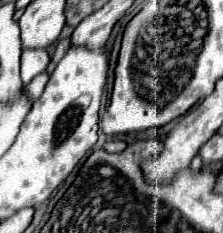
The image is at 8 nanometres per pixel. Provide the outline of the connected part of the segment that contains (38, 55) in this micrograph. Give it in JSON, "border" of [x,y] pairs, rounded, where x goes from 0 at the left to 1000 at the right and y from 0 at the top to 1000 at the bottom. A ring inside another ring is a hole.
{"border":[[[108,215],[99,223],[99,352],[126,361],[152,326],[188,318],[224,266],[206,215]]]}

